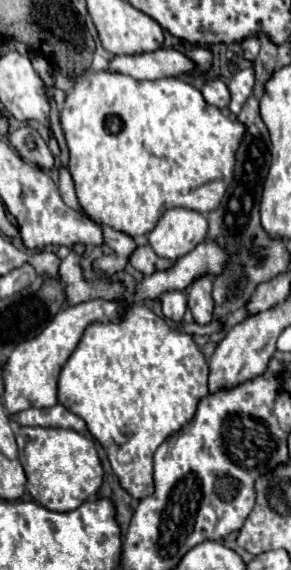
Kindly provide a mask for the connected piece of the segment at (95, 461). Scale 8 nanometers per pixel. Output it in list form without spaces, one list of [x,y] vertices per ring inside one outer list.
[[[16,428],[20,462],[26,472],[26,490],[48,510],[70,512],[100,490],[104,470],[92,438],[64,428]]]

